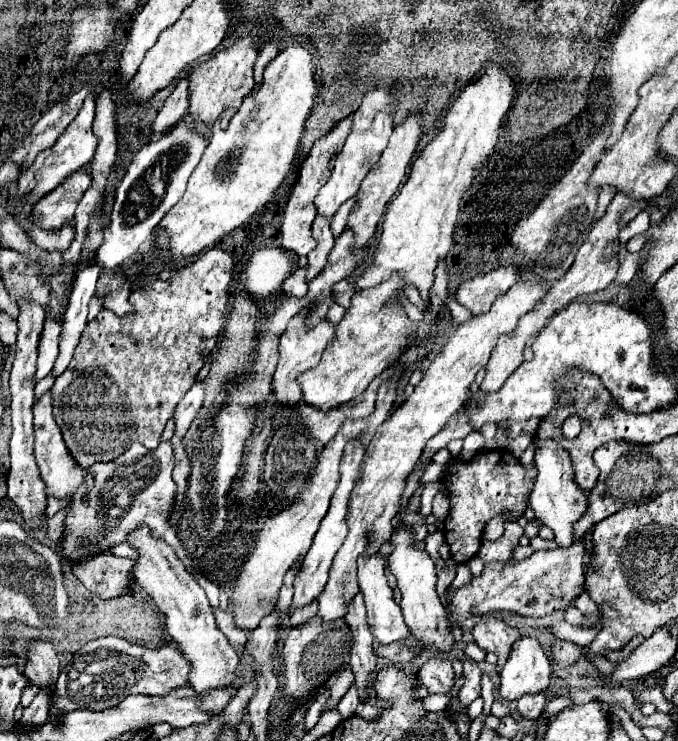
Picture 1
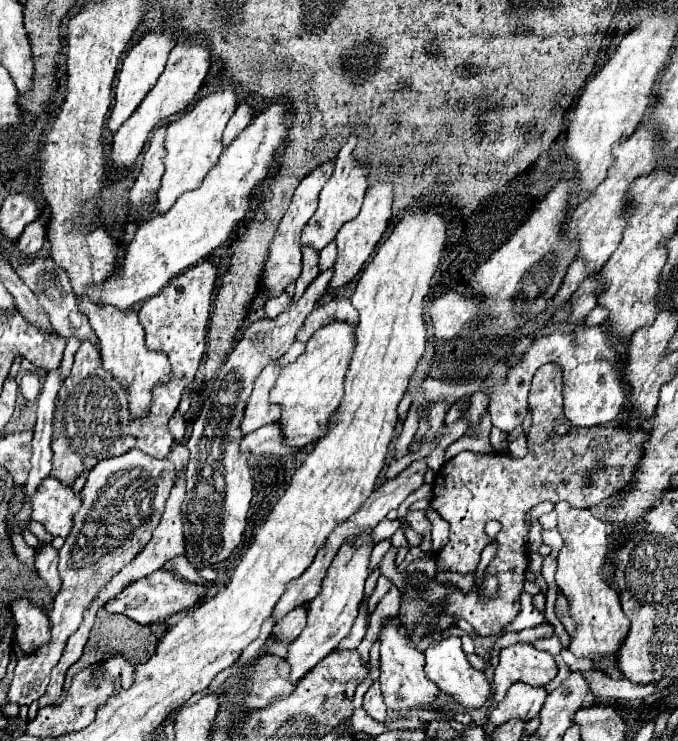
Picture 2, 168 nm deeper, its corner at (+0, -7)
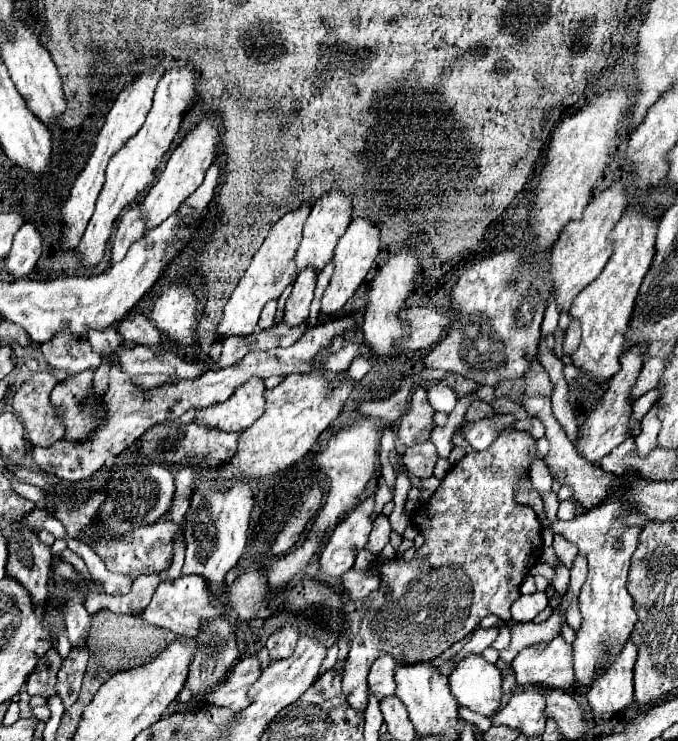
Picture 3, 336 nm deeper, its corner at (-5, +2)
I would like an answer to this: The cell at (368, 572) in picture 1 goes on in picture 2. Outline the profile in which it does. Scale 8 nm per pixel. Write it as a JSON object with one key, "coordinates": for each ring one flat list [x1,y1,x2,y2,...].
{"coordinates":[[398,617,384,619,386,623,380,627,380,681,386,707,398,711,410,707,430,707,440,691,424,673,424,655,418,651,412,637,406,635,406,627,400,625]]}

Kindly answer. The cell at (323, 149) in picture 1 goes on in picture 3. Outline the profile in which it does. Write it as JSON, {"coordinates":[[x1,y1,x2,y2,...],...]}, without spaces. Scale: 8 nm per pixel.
{"coordinates":[[301,206,299,210,285,214,269,230,269,236,265,238,265,242,261,244,261,248,253,256,249,268,245,270,243,278,239,280,237,288,233,290,229,302,223,308,223,316,221,316,221,322,217,326,217,334,221,338,225,338,225,336,241,336,241,338,245,338,245,336,253,334,257,330,257,320,259,320,259,314,261,314,263,306,269,300,277,300,281,296,281,292,291,284,291,276,295,274,293,256,295,256,295,250,297,250,297,246,301,242,301,228,303,228,307,216,309,216,309,208]]}

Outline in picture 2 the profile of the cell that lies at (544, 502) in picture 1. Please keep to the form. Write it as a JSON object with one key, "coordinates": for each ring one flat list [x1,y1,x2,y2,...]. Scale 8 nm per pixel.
{"coordinates":[[556,503,554,509,558,511,558,531,564,539,564,547,558,555,556,583,570,603,572,619,580,625,578,633,572,637,570,651,578,657,588,657,592,661,598,657,598,653,614,657,620,649,620,641,630,629,630,623,620,607,618,593,602,575,602,565,606,563,608,555,608,525,596,519,590,509,574,509,568,503]]}

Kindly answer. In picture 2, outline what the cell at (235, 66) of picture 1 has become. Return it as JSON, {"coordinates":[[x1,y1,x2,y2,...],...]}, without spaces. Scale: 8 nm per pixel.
{"coordinates":[[224,87,208,97,202,97,194,105,188,105,180,115,176,115,176,119,170,121,166,131,166,151,168,151,164,157,166,171,162,175,162,185,158,191,160,213,166,213,184,191,200,187,208,171,218,163,220,153,224,149,222,131,228,119,234,115,236,105,238,105,236,87]]}

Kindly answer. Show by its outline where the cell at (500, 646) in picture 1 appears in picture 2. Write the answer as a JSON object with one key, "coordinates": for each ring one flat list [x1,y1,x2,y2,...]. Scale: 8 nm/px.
{"coordinates":[[514,643,500,649,500,667,494,669,492,679,492,699,488,703,486,715,504,699,512,683,524,681,528,685,546,685,558,673,554,657,546,651,538,651,528,643]]}

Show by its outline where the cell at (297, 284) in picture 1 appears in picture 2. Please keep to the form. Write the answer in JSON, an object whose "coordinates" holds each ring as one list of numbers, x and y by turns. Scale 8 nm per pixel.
{"coordinates":[[284,291,282,295,278,295,278,297,270,297,268,301,266,301,266,305,264,305,264,309,266,309,266,317,276,317,276,315,280,315,282,311,288,311,288,307,294,307,294,299]]}

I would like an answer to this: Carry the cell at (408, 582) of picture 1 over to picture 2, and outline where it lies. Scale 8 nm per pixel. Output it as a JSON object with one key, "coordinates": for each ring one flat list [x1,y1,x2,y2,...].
{"coordinates":[[446,637,442,641,434,641,426,651,424,651,424,657,426,657,426,675,438,685,438,689,446,695,452,695,458,703,462,703,462,707,468,707,468,709,474,709,474,707,482,707,492,689,490,689,490,683,488,679,484,677,482,671,476,671,468,659,466,659,466,653,462,651,460,647,460,637]]}

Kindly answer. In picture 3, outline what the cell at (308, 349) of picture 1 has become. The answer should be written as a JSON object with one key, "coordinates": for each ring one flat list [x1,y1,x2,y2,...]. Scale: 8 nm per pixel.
{"coordinates":[[251,378,247,384,243,384,231,394,229,402,197,410,193,422,209,430,241,432,245,430,245,426,251,426,265,412,263,392,263,382,259,378]]}

